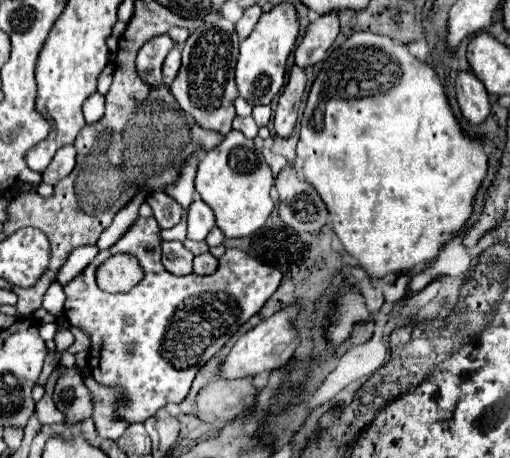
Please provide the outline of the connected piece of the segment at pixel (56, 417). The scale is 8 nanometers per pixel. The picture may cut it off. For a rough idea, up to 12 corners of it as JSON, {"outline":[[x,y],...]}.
{"outline":[[59,365],[45,384],[36,406],[40,424],[64,424],[52,394],[57,379],[67,369]]}

